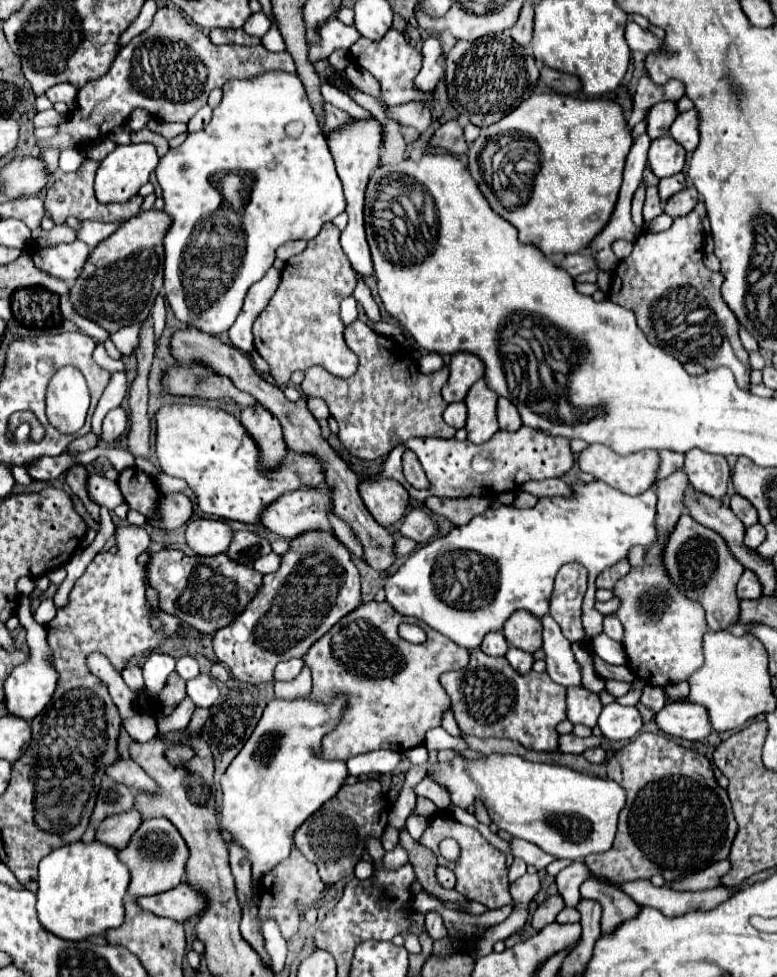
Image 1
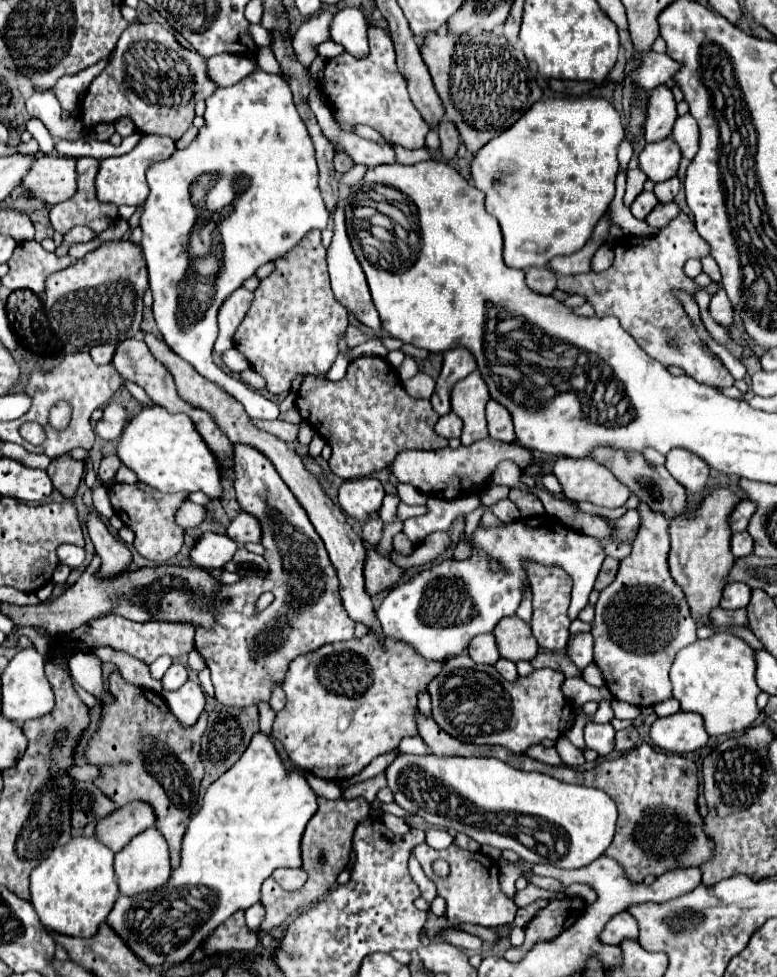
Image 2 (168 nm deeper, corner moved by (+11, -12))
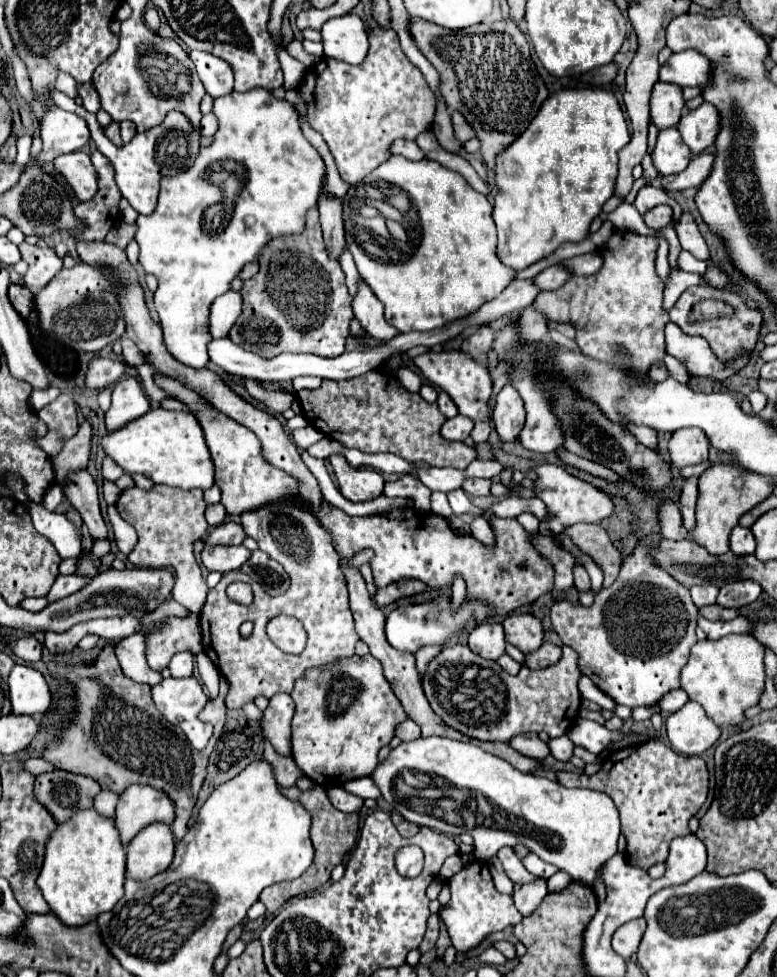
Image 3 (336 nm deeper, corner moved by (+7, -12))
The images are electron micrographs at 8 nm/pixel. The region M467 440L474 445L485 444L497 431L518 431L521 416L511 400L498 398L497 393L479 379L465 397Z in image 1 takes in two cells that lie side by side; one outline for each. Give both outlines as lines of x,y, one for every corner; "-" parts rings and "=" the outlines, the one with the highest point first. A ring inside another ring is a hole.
484,378
479,379
469,389
465,397
467,419
465,429
467,440
474,445
485,444
499,431
496,416
498,395
485,384
=
498,398
496,405
498,427
501,431
515,432
522,426
521,416
511,400

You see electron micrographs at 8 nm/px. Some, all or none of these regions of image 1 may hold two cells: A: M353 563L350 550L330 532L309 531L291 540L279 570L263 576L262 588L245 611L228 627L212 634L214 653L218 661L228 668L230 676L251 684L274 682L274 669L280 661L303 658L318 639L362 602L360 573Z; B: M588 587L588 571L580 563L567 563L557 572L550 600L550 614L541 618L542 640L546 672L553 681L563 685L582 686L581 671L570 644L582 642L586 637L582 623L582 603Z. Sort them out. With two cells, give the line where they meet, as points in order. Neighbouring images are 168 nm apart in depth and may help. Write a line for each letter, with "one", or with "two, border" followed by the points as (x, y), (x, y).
A: one
B: two, border (550, 614), (563, 636), (570, 643)

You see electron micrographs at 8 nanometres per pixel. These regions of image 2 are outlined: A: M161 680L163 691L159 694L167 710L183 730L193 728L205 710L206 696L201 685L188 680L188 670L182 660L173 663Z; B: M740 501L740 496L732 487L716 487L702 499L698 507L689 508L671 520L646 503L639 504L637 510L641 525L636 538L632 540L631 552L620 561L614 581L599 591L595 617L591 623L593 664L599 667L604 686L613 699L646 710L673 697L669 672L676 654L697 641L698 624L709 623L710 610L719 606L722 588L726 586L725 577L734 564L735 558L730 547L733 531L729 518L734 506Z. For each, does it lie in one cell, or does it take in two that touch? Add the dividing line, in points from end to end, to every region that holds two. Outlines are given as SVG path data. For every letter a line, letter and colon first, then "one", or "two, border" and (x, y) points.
A: two, border (187, 680), (174, 690), (163, 690)
B: two, border (669, 520), (668, 570), (673, 580), (682, 589), (691, 616), (699, 623)

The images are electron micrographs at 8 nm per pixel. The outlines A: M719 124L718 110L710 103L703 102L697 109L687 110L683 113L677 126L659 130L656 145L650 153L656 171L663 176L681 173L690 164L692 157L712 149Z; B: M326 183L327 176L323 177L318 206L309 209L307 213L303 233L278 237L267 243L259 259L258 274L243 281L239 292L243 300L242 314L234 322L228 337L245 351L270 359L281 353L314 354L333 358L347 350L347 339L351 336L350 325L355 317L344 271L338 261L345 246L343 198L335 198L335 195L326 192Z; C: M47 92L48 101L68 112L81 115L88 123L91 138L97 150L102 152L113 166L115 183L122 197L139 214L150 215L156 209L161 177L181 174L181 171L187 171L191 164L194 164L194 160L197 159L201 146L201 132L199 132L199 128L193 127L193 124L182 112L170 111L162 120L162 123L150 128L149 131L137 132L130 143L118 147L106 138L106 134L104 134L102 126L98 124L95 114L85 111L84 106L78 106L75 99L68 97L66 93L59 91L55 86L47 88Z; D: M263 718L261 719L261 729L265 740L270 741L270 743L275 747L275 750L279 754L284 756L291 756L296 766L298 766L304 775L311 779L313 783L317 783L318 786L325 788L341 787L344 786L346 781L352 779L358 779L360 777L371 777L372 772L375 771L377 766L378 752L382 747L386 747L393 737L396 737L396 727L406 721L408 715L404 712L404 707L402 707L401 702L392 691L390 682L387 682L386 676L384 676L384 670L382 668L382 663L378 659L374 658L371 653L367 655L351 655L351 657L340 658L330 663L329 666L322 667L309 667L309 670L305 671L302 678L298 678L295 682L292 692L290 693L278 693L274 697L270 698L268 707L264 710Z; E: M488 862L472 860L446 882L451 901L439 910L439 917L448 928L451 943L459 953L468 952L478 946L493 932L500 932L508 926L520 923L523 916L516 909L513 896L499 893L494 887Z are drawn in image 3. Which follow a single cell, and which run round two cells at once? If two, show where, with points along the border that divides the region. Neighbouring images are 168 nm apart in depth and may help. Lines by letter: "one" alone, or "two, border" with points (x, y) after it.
A: two, border (677, 126), (679, 135), (692, 156)
B: two, border (317, 207), (325, 248), (327, 253), (337, 260)
C: one
D: two, border (289, 693), (294, 703), (294, 711), (290, 722), (291, 755)
E: one

